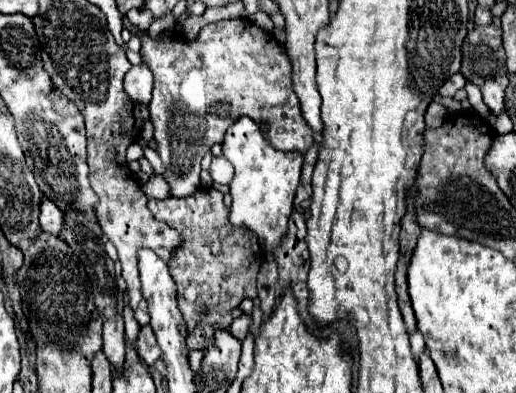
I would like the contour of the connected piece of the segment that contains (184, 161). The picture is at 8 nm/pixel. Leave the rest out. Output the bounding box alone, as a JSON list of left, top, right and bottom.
[141,18,313,198]

